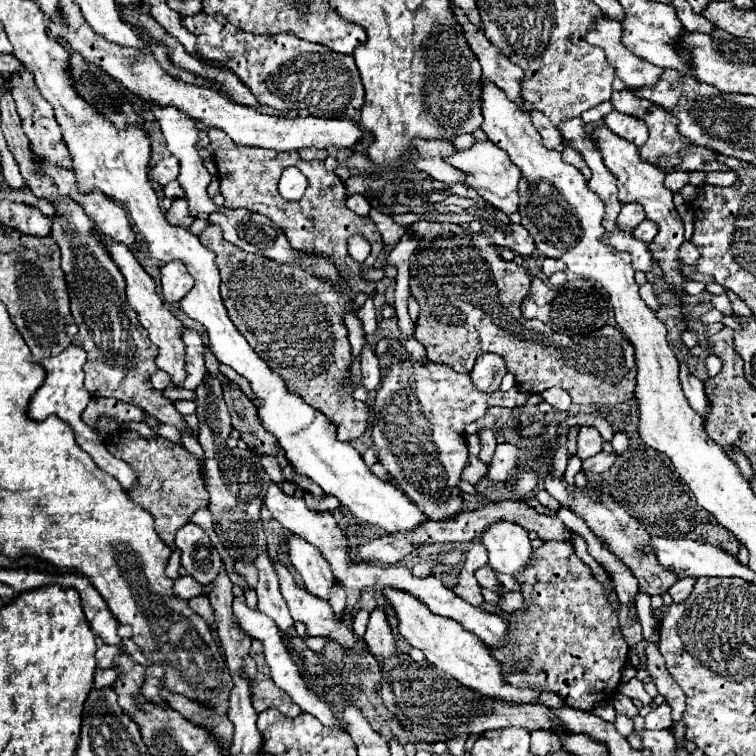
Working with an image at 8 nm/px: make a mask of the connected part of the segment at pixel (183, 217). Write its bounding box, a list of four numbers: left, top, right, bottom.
[166,199,192,227]

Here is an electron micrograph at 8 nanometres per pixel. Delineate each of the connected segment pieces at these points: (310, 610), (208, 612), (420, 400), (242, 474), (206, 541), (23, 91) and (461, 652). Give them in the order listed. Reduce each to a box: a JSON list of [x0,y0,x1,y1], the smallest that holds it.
[[276,563,366,655],[188,595,214,623],[372,359,528,519],[196,371,270,563],[176,523,222,585],[10,65,72,169],[384,589,540,703]]

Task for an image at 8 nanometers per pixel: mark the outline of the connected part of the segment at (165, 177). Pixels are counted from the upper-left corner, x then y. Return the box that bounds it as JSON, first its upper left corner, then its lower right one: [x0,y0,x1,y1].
[150,157,180,185]

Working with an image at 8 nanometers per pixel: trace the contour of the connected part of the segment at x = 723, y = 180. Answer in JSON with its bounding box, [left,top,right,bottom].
[706,171,736,187]

